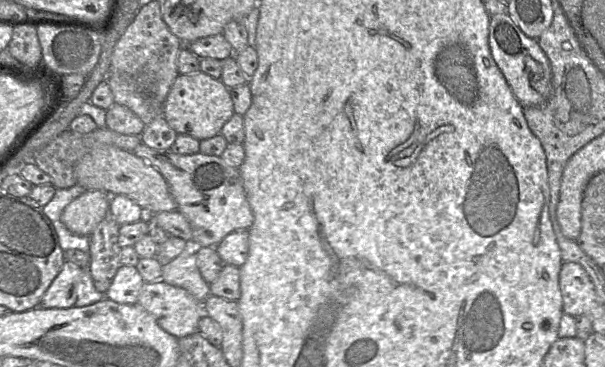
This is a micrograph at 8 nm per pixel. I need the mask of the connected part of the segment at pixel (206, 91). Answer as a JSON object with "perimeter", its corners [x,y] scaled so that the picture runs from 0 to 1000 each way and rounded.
{"perimeter":[[[334,193],[294,202],[268,289],[268,316],[289,362],[316,371],[327,384],[364,362],[367,343],[387,311],[379,243],[365,223]]]}

